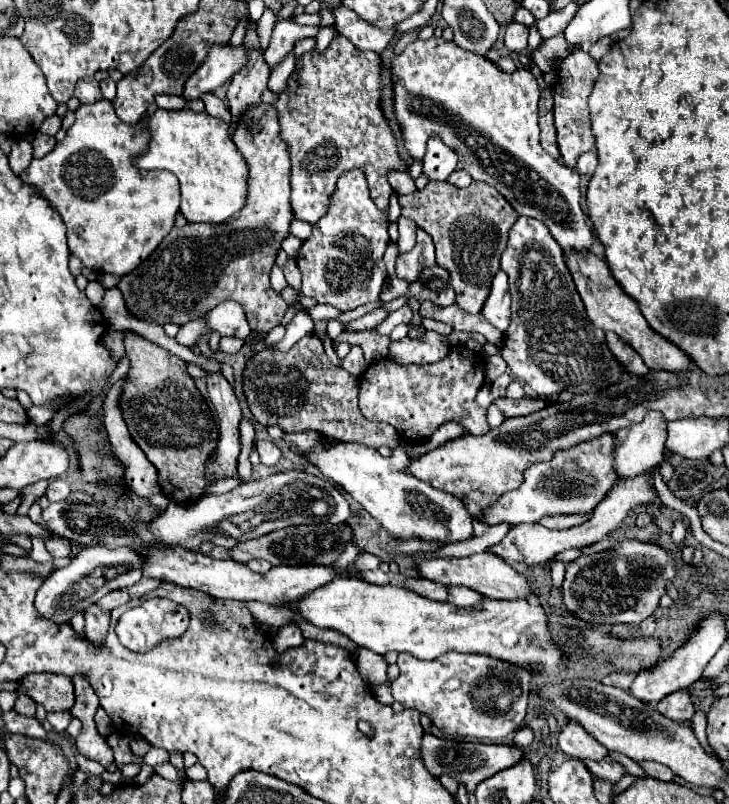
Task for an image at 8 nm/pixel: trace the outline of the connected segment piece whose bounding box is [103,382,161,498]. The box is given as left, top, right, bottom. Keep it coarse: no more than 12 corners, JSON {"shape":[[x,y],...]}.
{"shape":[[123,382],[103,402],[111,448],[137,496],[161,492],[157,468],[131,438],[117,406]]}

